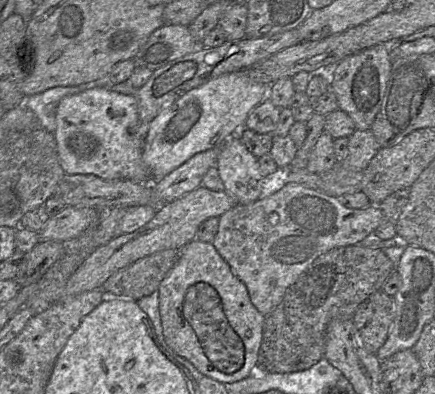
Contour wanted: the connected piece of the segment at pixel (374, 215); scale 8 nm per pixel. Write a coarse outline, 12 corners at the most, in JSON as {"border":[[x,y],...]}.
{"border":[[287,182],[220,216],[212,244],[266,316],[378,205]]}

